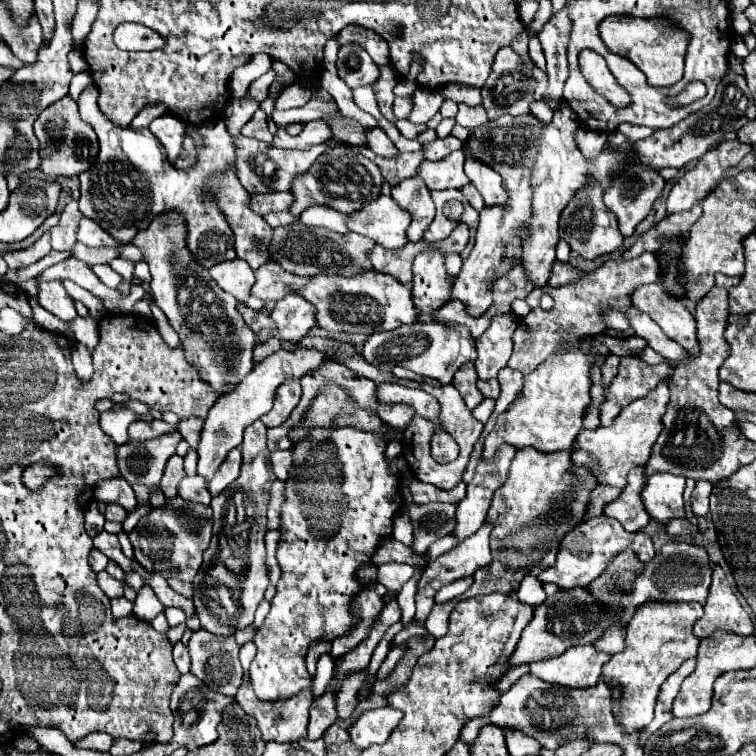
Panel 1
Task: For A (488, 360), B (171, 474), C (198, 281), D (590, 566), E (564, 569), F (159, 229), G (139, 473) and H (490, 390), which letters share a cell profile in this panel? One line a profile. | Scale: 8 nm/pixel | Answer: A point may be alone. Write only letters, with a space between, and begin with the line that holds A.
A
B
C F
D E
G
H

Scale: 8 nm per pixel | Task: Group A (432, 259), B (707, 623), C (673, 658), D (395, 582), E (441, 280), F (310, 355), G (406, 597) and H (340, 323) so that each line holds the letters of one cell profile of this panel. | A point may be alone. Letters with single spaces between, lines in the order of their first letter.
A E
B
C
D
F
G
H

